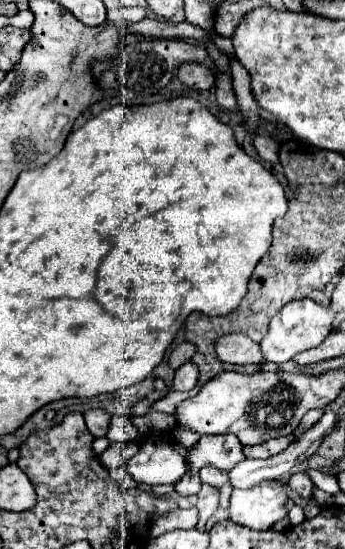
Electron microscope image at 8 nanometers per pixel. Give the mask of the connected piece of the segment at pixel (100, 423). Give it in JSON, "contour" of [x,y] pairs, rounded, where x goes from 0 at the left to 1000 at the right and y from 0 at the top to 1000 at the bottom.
{"contour":[[[255,745],[243,752],[243,760],[249,760],[249,774],[272,796],[301,796],[313,789],[319,767],[325,767],[319,752],[307,752],[301,745]]]}

